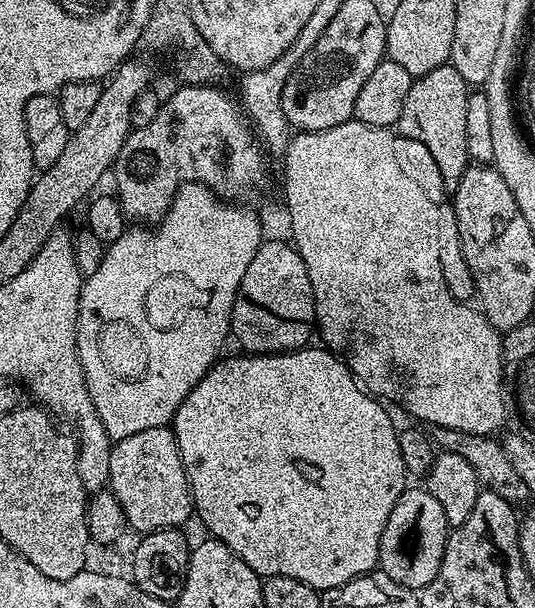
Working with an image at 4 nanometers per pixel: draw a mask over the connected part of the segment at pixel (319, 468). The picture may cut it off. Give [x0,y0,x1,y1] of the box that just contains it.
[171,345,407,592]

